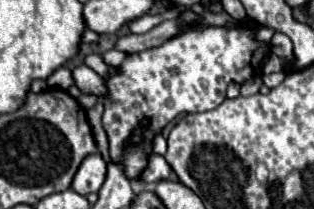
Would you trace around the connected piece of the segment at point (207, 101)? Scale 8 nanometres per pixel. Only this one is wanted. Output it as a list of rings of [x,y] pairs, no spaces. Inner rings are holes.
[[[241,24],[235,28],[189,28],[159,48],[129,54],[119,66],[119,72],[107,80],[109,96],[105,100],[103,126],[109,136],[111,160],[123,162],[125,174],[131,180],[137,180],[147,164],[153,136],[161,132],[167,122],[183,112],[191,114],[217,108],[225,100],[227,84],[241,84],[257,74],[267,52],[269,46],[255,40],[255,28]],[[143,116],[151,118],[149,128],[143,132],[143,142],[139,146],[129,146],[127,138],[139,126]]]

